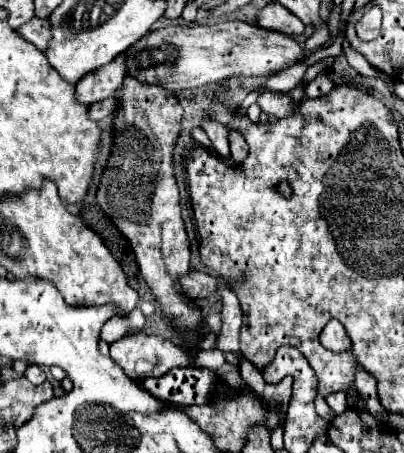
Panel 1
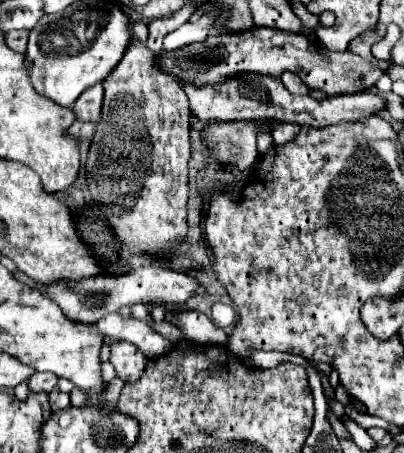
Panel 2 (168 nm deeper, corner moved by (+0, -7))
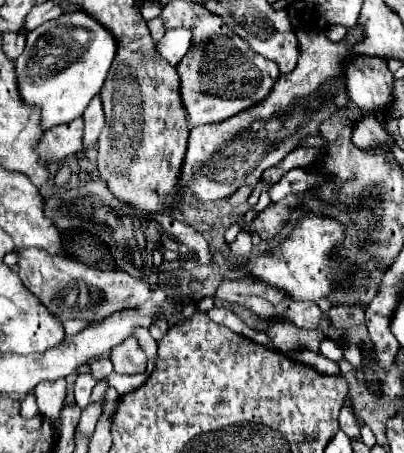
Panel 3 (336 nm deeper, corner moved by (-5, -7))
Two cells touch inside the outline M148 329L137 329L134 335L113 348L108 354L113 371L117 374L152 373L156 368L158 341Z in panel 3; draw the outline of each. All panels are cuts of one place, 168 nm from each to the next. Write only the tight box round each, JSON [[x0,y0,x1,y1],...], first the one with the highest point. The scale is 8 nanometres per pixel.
[[134,329,158,373],[108,336,147,374]]

